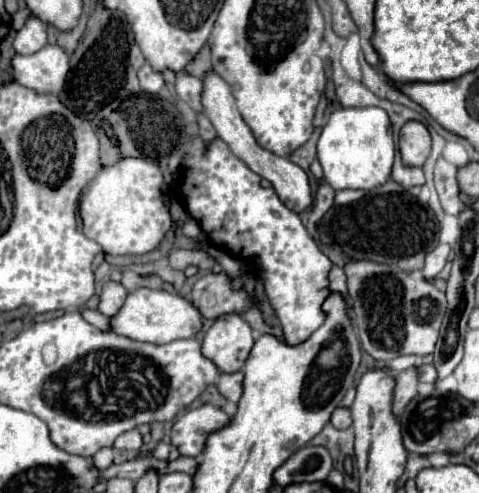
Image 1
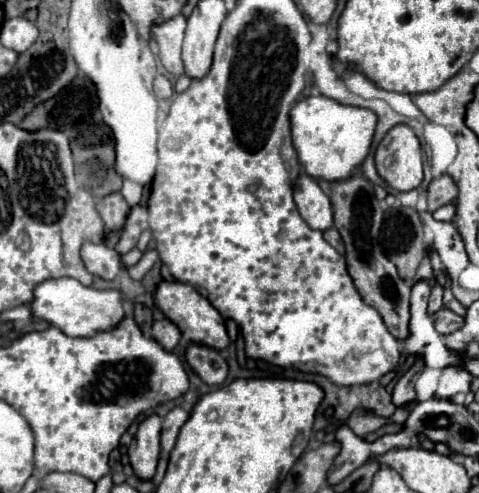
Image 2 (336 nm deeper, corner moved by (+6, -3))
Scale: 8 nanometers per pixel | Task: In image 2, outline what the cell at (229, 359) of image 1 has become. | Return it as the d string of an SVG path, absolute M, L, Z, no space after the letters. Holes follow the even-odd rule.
M162 280L156 286L156 292L154 292L154 304L156 304L158 310L164 312L166 318L170 318L180 328L186 342L198 342L198 344L206 344L206 346L212 346L212 348L218 348L218 350L228 346L230 338L228 338L228 332L226 332L224 318L204 296L200 296L196 292L194 286L178 282L178 280L174 280L174 282Z

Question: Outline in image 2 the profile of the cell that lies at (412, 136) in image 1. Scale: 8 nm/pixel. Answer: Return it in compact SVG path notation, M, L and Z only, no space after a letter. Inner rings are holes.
M406 124L394 126L378 144L374 162L380 178L398 192L420 188L422 150L414 130Z

